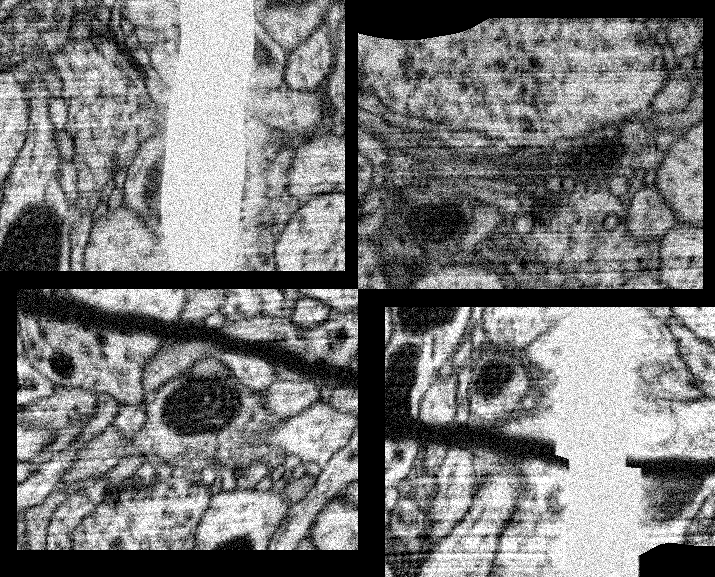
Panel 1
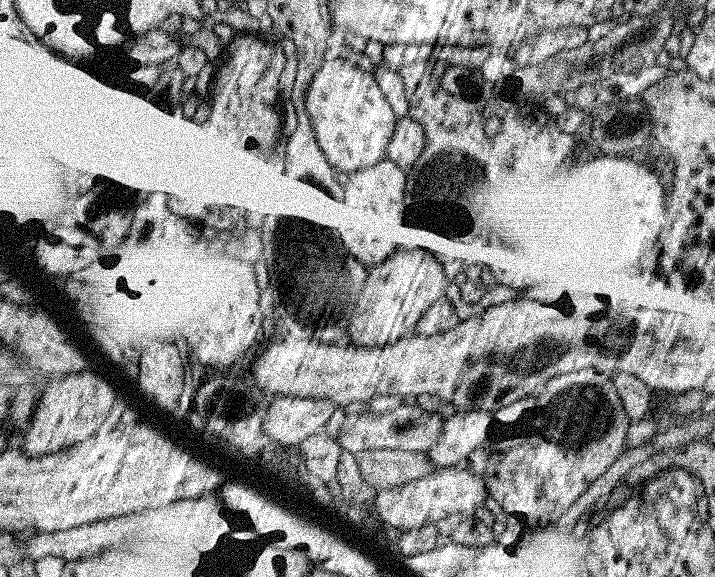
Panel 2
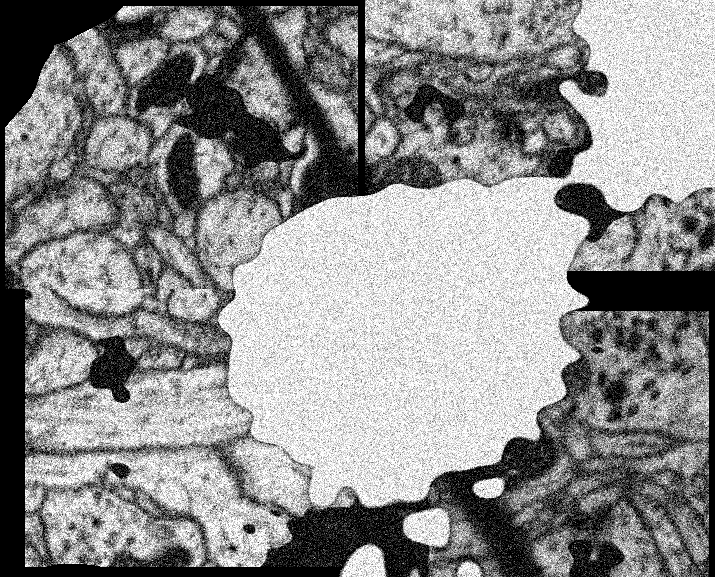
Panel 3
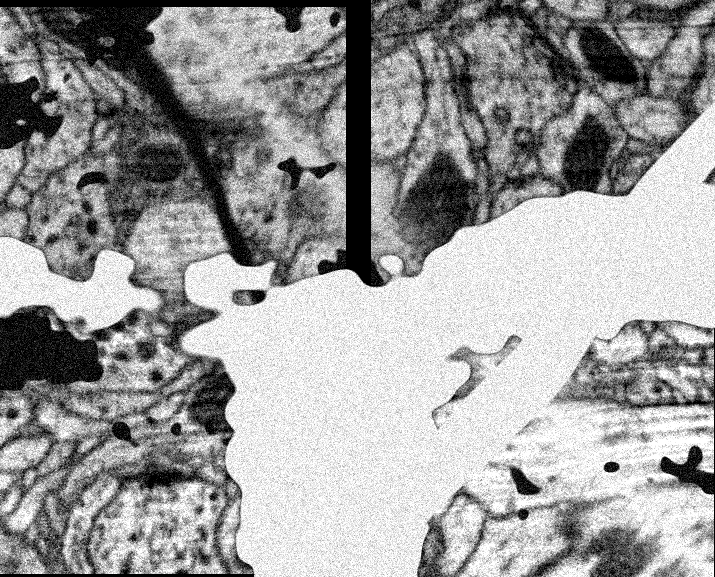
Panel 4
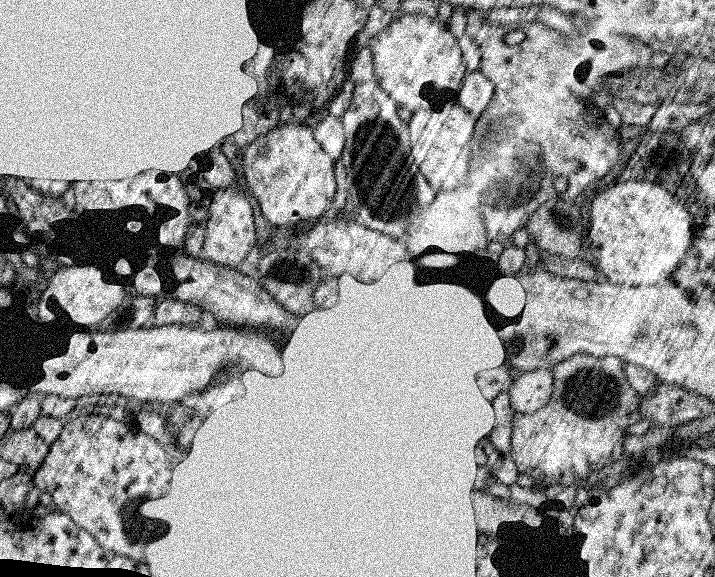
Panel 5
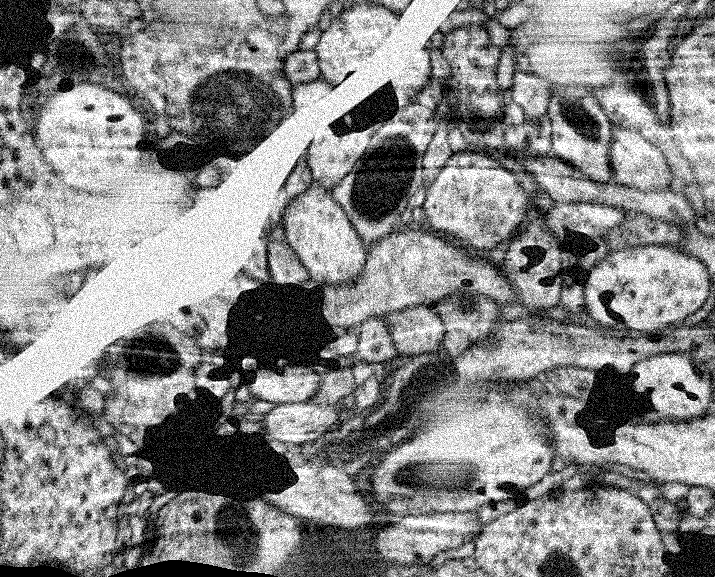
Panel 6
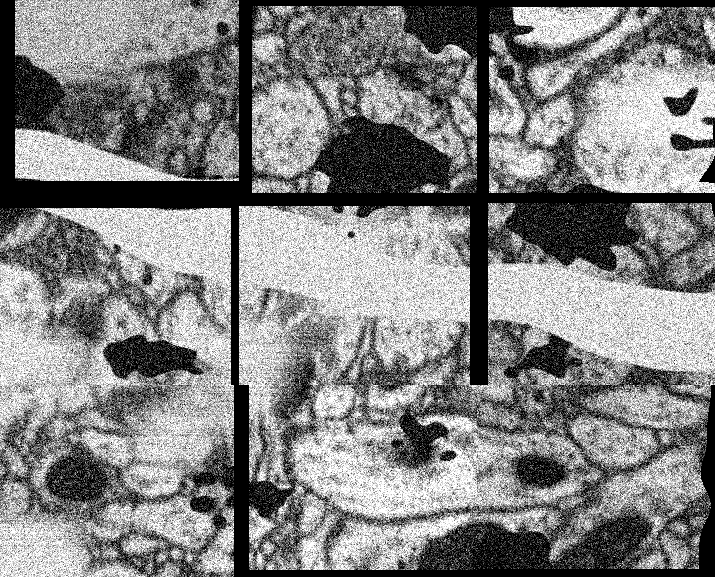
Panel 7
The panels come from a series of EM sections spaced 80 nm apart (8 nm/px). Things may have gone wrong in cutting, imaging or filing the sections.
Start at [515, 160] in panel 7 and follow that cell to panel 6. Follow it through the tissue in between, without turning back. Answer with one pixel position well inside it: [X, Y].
[637, 163]

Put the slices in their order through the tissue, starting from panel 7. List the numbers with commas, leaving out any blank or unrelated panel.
7, 1, 4, 3, 2, 5, 6

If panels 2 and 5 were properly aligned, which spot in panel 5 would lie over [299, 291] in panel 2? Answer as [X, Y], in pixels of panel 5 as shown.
[373, 190]

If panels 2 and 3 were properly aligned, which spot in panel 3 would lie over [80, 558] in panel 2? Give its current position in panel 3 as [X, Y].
[60, 485]

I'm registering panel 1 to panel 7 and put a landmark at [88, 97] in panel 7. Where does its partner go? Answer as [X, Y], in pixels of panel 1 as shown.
[499, 176]

